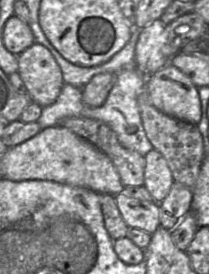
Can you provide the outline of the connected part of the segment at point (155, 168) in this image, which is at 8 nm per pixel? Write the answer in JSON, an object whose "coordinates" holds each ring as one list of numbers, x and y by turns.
{"coordinates":[[156,149,150,150,145,156,144,186,153,200,160,203,170,192,174,182,166,159]]}

